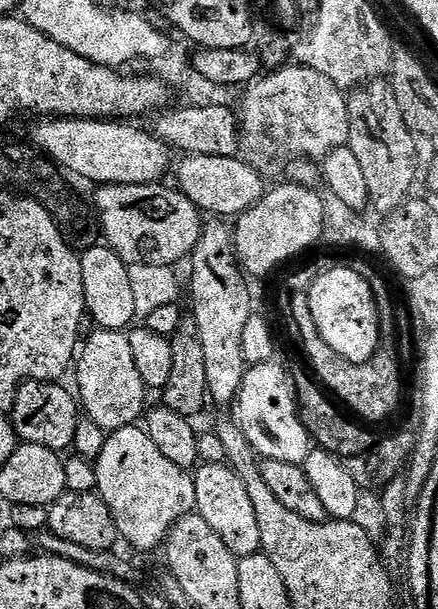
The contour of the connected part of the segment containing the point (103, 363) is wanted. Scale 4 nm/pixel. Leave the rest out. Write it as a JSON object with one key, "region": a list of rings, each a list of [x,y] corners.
{"region":[[[100,329],[89,339],[88,346],[86,345],[87,341],[75,362],[74,374],[76,373],[78,401],[87,420],[106,431],[135,426],[139,422],[136,420],[145,416],[150,390],[142,375],[138,375],[138,363],[134,361],[131,336],[124,331]]]}

